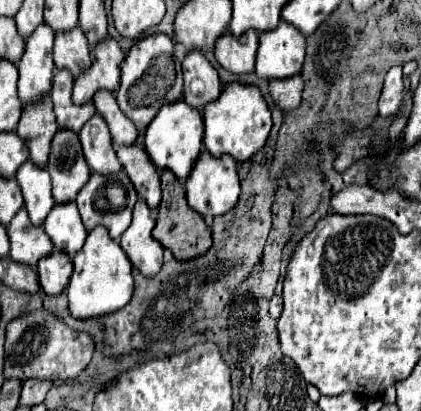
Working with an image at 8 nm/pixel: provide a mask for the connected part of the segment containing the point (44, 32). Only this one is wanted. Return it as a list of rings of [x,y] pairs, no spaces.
[[[45,22],[27,38],[25,52],[17,64],[19,68],[19,98],[23,104],[39,100],[51,92],[53,80],[53,30]]]

